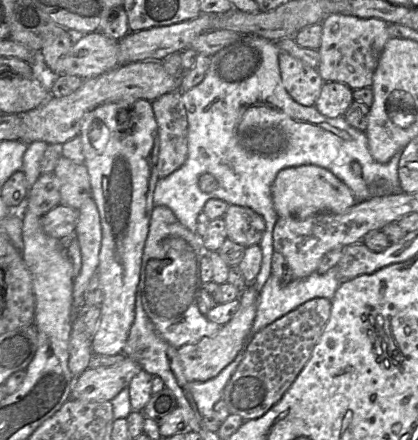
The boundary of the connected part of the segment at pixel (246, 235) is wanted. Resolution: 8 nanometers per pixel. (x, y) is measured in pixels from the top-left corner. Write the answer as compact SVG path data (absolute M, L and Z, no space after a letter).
M229 204L223 218L227 238L246 248L260 243L266 228L260 214L249 207Z

